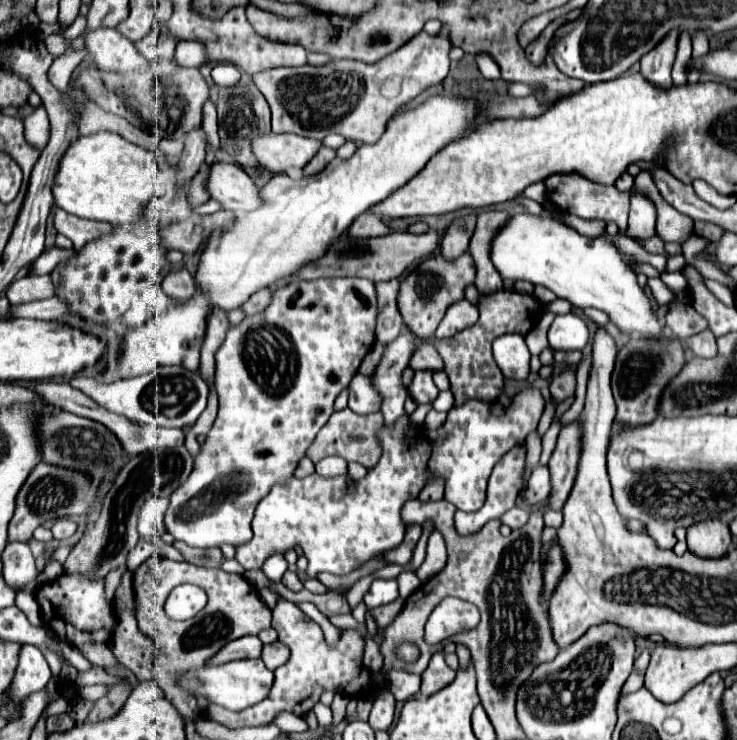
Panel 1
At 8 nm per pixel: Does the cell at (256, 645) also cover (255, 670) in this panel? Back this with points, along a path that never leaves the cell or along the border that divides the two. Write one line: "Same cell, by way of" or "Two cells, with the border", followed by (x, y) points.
Two cells, with the border (206, 664), (208, 666), (217, 666), (231, 661), (238, 661), (241, 659), (260, 658)

